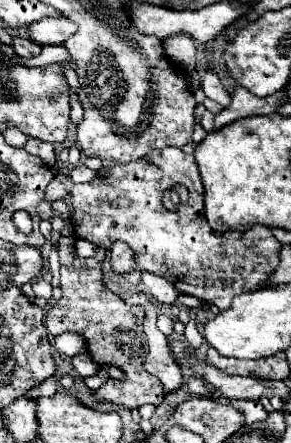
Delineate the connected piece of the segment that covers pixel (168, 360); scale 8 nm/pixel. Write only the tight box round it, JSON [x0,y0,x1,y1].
[126,293,184,391]

